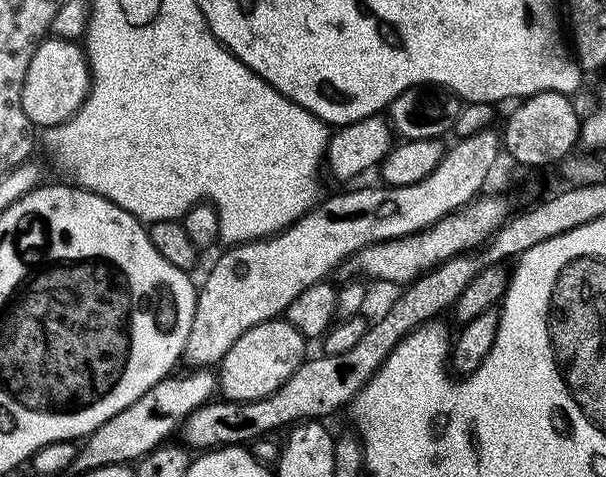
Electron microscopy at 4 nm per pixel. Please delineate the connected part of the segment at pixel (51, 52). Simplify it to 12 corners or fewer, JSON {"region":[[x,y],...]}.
{"region":[[49,36],[20,96],[34,127],[60,125],[88,97],[87,52]]}

